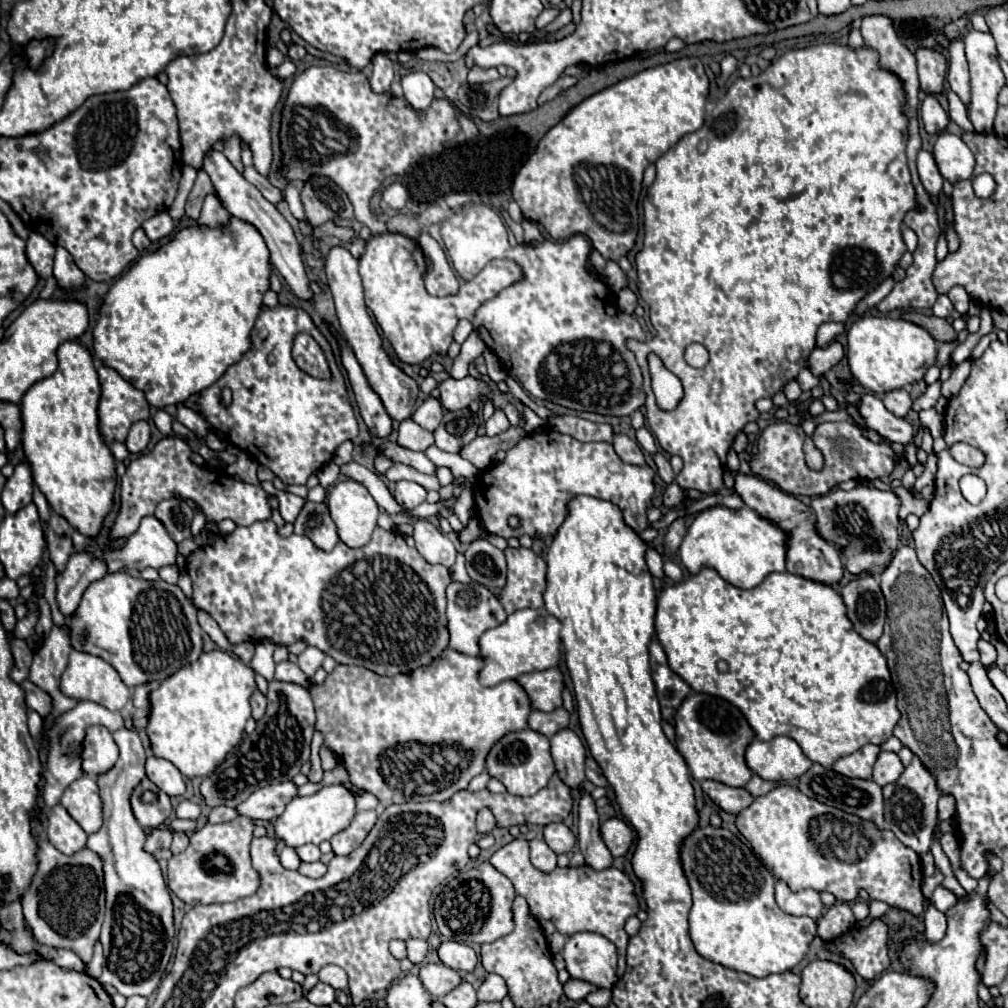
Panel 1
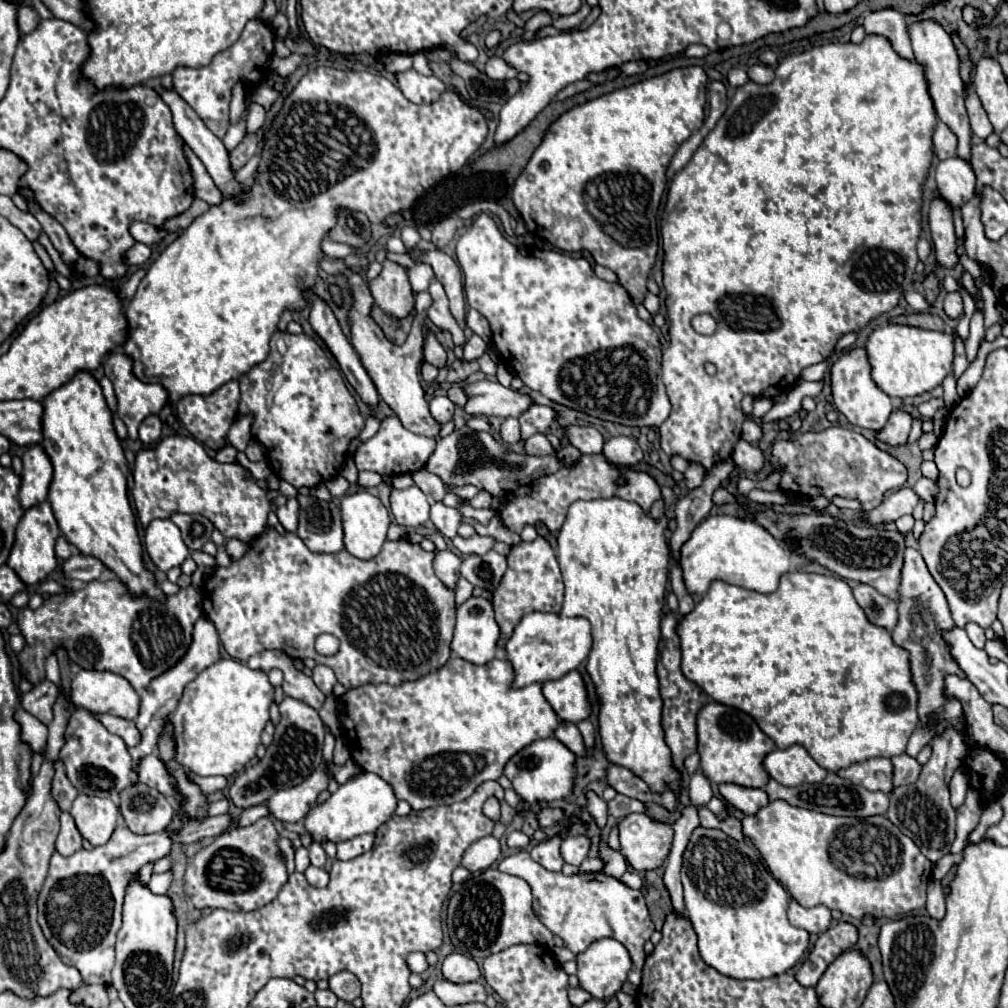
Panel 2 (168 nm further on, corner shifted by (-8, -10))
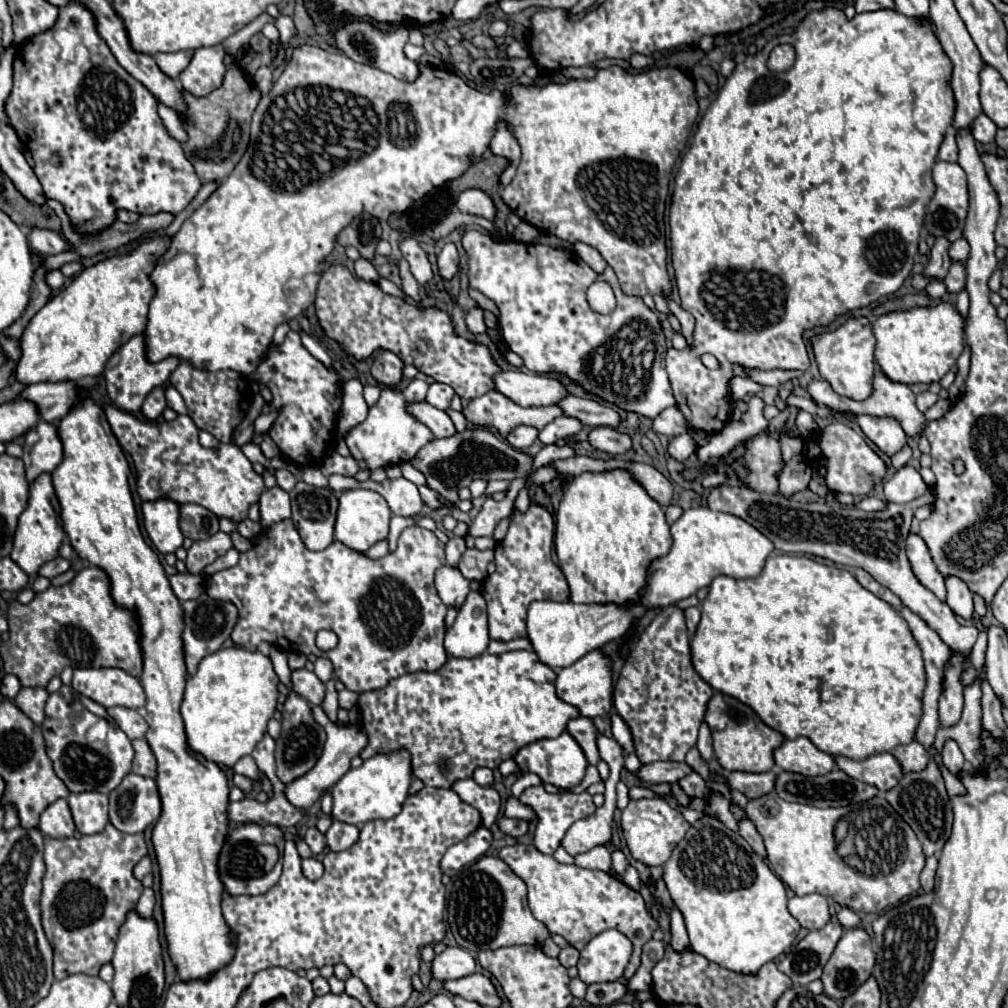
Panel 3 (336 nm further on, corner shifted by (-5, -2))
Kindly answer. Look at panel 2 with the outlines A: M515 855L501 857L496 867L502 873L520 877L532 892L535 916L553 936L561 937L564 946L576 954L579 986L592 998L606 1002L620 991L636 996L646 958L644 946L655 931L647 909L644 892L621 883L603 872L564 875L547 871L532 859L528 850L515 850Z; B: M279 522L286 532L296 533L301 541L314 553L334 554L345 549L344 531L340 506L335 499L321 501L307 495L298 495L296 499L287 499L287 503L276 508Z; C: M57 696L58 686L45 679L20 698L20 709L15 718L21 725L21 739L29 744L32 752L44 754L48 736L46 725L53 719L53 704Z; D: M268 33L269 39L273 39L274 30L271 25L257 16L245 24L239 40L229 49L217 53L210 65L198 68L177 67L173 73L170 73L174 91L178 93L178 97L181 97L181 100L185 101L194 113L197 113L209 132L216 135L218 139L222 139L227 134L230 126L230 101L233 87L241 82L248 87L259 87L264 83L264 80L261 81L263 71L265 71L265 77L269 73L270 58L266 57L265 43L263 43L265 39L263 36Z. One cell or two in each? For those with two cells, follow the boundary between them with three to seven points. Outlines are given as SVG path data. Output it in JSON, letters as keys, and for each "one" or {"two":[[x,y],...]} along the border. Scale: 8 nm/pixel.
{"A":{"two":[[576,954],[594,940],[614,938],[626,950],[631,961],[621,990]]},"B":{"two":[[297,498],[299,509],[296,532]]},"C":{"two":[[20,708],[22,707],[45,725]]},"D":"one"}

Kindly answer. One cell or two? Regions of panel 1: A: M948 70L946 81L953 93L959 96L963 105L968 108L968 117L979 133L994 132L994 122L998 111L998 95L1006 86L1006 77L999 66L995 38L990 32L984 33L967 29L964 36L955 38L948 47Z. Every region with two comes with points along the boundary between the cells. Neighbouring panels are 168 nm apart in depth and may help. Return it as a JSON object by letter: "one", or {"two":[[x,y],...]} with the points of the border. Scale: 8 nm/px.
{"A":{"two":[[961,37],[969,72],[969,108]]}}

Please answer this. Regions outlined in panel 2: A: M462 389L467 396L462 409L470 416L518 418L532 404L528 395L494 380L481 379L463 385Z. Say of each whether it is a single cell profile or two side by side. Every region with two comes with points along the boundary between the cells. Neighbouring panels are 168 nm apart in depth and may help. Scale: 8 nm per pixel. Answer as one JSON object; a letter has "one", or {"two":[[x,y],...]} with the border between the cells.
{"A":"one"}

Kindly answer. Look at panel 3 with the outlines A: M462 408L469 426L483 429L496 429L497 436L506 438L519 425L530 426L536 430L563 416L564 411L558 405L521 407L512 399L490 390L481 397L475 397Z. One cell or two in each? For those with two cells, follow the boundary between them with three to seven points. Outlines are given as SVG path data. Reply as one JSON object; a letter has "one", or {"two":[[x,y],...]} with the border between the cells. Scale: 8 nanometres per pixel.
{"A":"one"}

